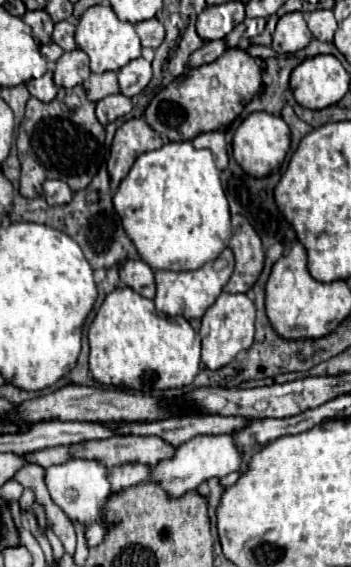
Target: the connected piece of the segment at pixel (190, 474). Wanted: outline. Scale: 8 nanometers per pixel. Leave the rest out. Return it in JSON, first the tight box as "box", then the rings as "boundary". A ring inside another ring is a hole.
{"box":[110,434,240,496],"boundary":[[[228,434],[194,436],[176,448],[178,448],[178,452],[174,452],[174,460],[162,460],[162,464],[158,464],[158,468],[146,468],[146,464],[122,464],[122,468],[110,468],[110,488],[114,488],[114,492],[120,492],[122,488],[130,488],[130,484],[142,484],[142,480],[158,480],[158,484],[162,484],[162,488],[166,488],[166,492],[170,492],[170,496],[182,496],[186,492],[194,490],[196,486],[200,486],[202,482],[206,482],[208,478],[222,478],[230,472],[238,472],[240,450],[234,446],[232,436],[228,436]]]}

